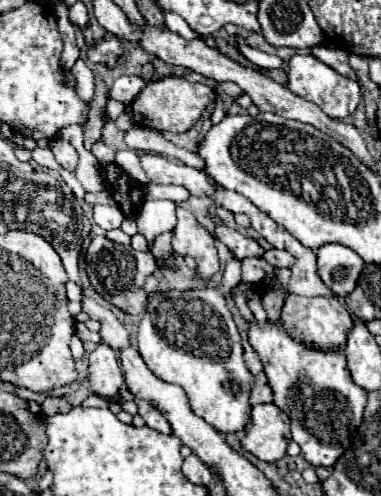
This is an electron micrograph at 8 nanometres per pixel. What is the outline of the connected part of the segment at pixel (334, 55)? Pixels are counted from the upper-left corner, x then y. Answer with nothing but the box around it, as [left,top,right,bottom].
[312,45,356,79]

